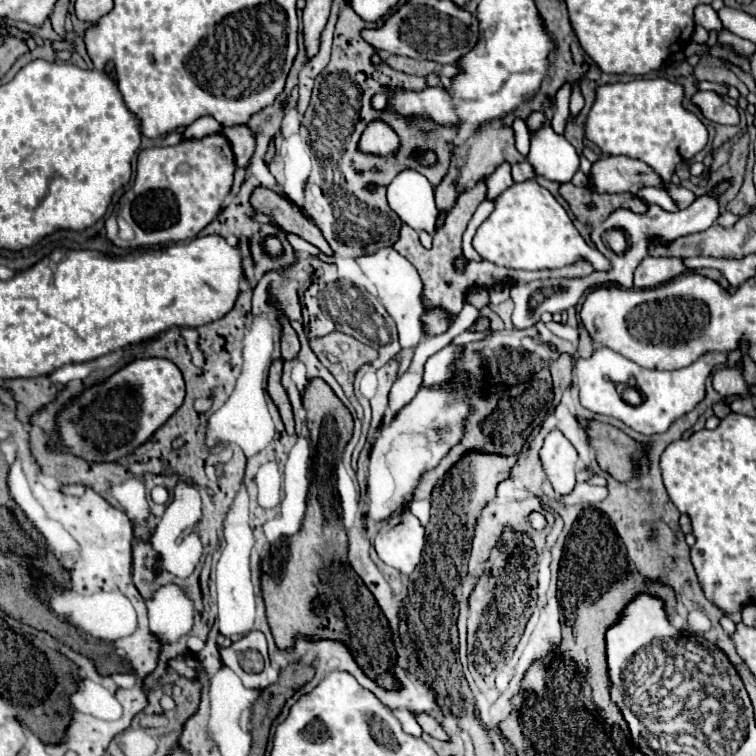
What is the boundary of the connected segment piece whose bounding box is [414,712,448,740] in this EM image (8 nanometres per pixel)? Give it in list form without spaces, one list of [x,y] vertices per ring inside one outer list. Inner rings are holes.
[[[414,712],[414,718],[416,718],[416,722],[422,726],[422,730],[426,732],[426,734],[430,734],[432,738],[440,738],[440,740],[446,740],[448,736],[444,734],[444,730],[440,728],[440,724],[432,718],[432,716],[428,716],[428,714],[424,714],[424,712]]]

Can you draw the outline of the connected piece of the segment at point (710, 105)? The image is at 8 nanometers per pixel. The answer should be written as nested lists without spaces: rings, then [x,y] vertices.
[[[698,90],[692,96],[692,104],[700,108],[704,118],[716,122],[716,124],[738,124],[738,110],[722,100],[716,92],[704,92]]]

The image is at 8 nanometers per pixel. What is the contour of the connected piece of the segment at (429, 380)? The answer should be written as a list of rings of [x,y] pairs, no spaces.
[[[446,346],[440,352],[436,352],[434,356],[428,358],[426,366],[424,366],[424,378],[422,378],[422,386],[432,386],[436,382],[444,382],[448,380],[450,372],[448,368],[452,366],[456,354],[460,352],[458,346]]]

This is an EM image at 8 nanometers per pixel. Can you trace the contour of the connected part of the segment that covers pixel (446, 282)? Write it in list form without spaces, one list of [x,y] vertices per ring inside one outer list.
[[[480,180],[480,184],[476,184],[474,188],[470,188],[468,192],[462,192],[454,204],[454,208],[450,210],[450,214],[446,216],[444,224],[440,228],[436,228],[434,232],[434,242],[432,248],[426,250],[420,240],[416,230],[408,228],[406,224],[400,226],[400,236],[396,240],[396,244],[392,248],[396,248],[396,252],[400,252],[420,274],[422,284],[424,284],[424,308],[434,310],[442,310],[448,318],[450,324],[454,324],[458,312],[462,310],[464,304],[464,296],[468,294],[468,290],[472,288],[486,288],[490,290],[496,284],[514,284],[514,282],[530,282],[536,278],[578,278],[578,276],[586,276],[590,272],[590,268],[582,268],[582,262],[564,266],[564,268],[554,268],[554,270],[538,270],[538,272],[526,272],[526,270],[508,270],[508,268],[500,268],[492,262],[486,260],[466,260],[464,268],[458,268],[454,262],[462,258],[462,234],[466,232],[466,226],[474,214],[474,210],[478,208],[478,204],[486,198],[486,180]]]

